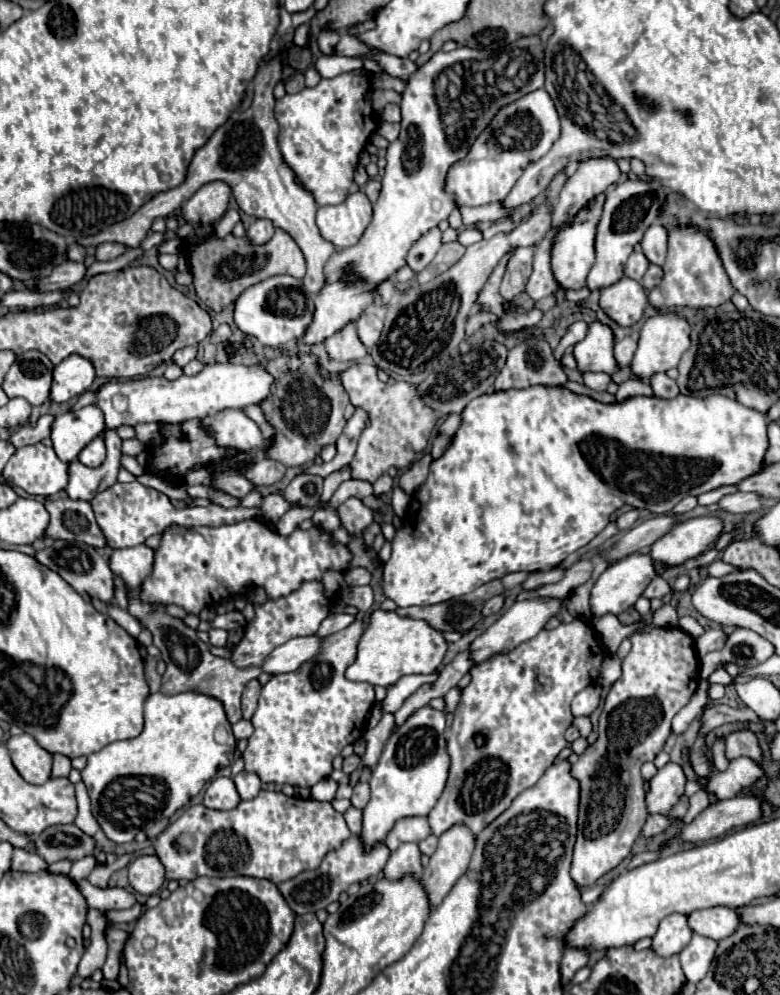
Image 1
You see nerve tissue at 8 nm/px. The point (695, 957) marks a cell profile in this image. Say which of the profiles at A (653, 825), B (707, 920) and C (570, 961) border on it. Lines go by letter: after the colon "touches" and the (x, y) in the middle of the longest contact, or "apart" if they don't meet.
A: apart
B: touches (706, 936)
C: apart

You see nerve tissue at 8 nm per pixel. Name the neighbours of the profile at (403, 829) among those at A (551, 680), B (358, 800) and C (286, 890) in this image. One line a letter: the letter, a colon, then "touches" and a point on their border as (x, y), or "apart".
A: touches (429, 824)
B: apart
C: touches (387, 847)

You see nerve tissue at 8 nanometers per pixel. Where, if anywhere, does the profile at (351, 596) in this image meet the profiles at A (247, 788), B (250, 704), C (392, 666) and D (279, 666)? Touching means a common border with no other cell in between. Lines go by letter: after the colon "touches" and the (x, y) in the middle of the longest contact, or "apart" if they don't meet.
A: touches (256, 776)
B: touches (257, 703)
C: touches (354, 659)
D: touches (301, 664)

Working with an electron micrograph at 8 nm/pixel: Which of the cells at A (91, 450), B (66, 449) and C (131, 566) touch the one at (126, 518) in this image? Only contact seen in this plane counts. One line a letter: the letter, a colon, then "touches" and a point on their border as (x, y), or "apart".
A: apart
B: apart
C: touches (129, 546)

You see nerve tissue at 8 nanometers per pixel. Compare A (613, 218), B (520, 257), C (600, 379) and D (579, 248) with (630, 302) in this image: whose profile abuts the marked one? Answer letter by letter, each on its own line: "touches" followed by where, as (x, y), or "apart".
A: touches (612, 283)
B: apart
C: apart
D: apart

